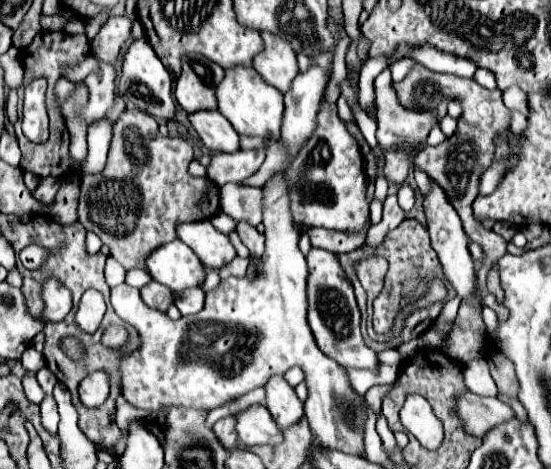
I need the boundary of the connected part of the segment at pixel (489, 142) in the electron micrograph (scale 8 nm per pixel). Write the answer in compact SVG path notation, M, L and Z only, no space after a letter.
M415 65L411 69L411 73L401 81L393 85L397 91L397 97L401 101L403 107L413 109L413 111L435 111L437 105L441 103L441 97L451 97L455 101L461 103L461 117L457 119L457 129L455 133L437 147L427 147L427 149L403 149L403 151L387 151L385 153L385 167L383 167L383 175L387 181L393 183L403 183L407 173L409 173L409 163L413 161L413 157L417 155L417 167L421 167L431 179L435 179L447 193L451 205L457 209L465 233L469 235L471 241L479 243L485 251L485 265L487 267L479 267L477 269L477 291L479 295L483 295L485 291L485 277L487 277L487 269L489 269L489 229L485 229L479 221L475 221L473 213L471 213L471 203L479 193L479 179L491 163L493 163L493 155L495 155L495 141L499 137L499 133L509 129L509 121L511 121L511 111L503 105L501 99L501 91L489 91L481 85L477 85L473 79L465 79L465 77L457 77L457 75L447 75L447 73L435 73L425 69L423 65Z

